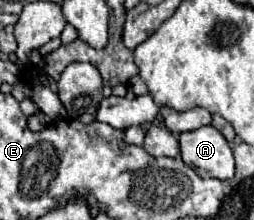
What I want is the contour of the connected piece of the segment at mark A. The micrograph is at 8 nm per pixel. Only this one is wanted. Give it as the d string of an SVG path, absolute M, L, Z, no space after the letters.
M201 126L197 130L183 132L179 144L183 162L193 168L201 178L233 178L233 152L217 128Z

